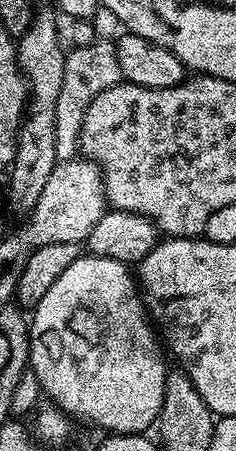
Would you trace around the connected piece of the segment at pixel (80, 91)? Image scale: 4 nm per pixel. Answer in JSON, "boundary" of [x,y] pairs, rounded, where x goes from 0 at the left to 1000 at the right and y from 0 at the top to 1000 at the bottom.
{"boundary":[[[407,86],[394,93],[297,111],[280,120],[267,162],[267,195],[237,224],[237,339],[246,361],[331,350],[352,259],[386,222],[445,195],[517,177],[492,98],[466,89]]]}

